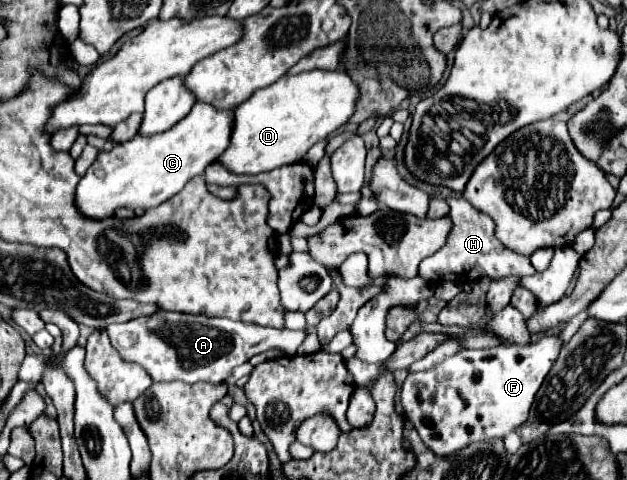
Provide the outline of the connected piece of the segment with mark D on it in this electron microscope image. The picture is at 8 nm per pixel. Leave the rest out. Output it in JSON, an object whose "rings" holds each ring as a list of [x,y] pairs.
{"rings":[[[344,68],[338,70],[310,70],[296,76],[282,76],[278,82],[274,82],[268,88],[256,90],[244,104],[240,104],[234,110],[234,134],[230,140],[230,146],[226,152],[218,158],[228,164],[234,172],[242,174],[256,174],[256,172],[268,172],[272,168],[280,168],[280,164],[292,164],[296,160],[302,160],[304,154],[322,138],[334,134],[342,126],[348,124],[350,116],[356,110],[356,102],[360,98],[358,84],[346,74]]]}

